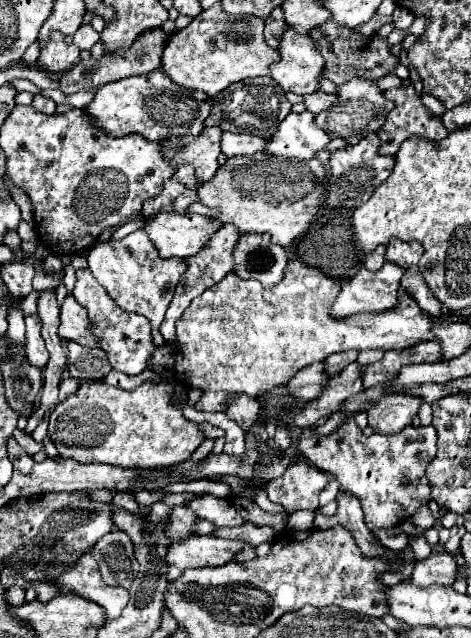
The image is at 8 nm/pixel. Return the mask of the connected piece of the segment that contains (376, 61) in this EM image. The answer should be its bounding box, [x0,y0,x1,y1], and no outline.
[309,20,399,86]

